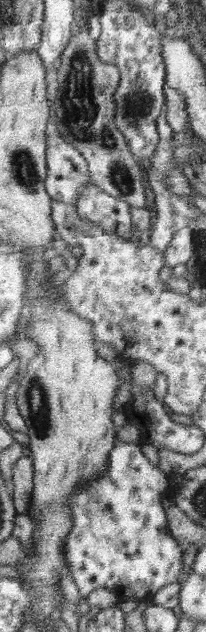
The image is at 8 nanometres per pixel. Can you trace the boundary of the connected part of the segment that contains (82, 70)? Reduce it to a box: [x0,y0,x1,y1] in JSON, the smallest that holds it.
[53,25,146,208]

